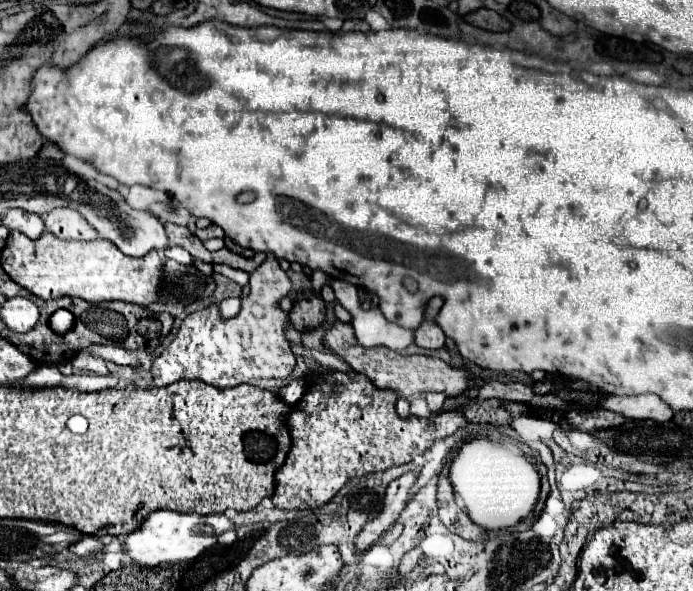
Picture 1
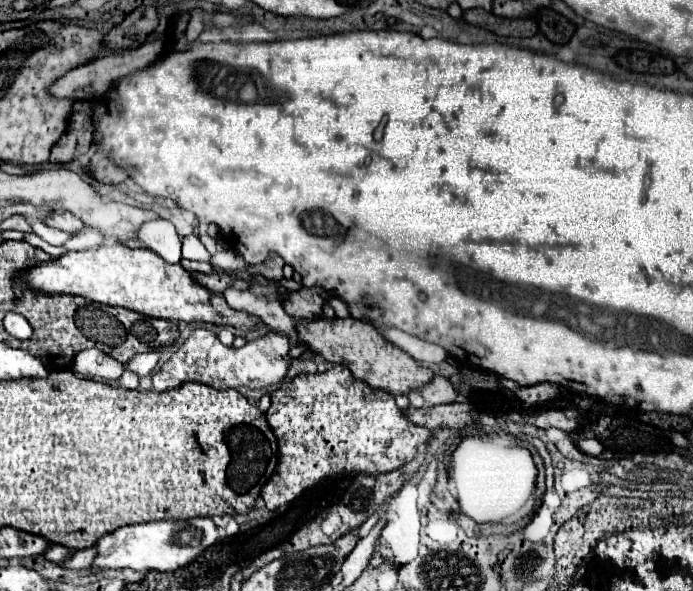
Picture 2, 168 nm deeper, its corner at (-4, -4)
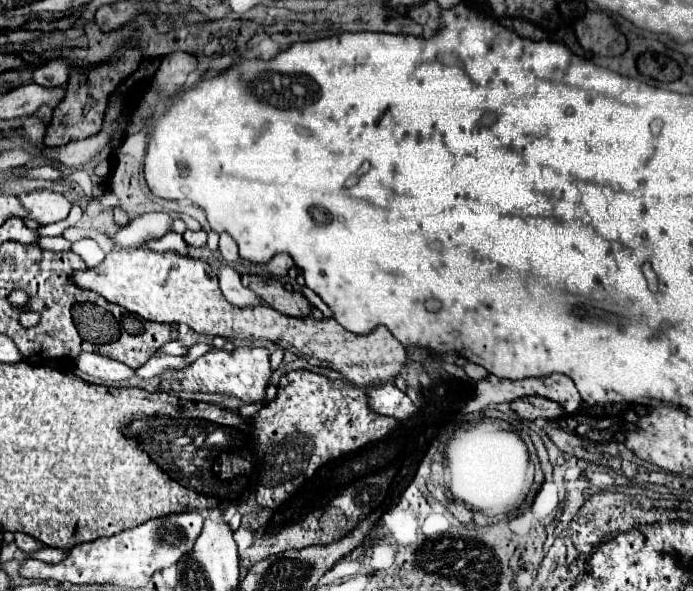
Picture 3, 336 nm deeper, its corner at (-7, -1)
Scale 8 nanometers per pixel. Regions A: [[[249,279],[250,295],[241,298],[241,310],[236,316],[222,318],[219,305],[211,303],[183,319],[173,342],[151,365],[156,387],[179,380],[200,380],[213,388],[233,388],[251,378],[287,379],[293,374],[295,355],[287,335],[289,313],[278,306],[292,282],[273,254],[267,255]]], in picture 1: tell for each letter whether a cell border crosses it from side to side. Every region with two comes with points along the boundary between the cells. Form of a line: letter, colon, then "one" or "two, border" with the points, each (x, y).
A: one

